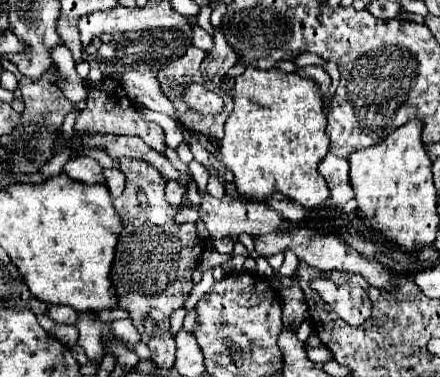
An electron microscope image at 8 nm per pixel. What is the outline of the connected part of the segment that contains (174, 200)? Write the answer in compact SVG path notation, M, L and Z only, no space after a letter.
M168 182L166 184L166 202L170 204L170 206L180 206L180 202L182 202L182 186L178 184L178 182Z

